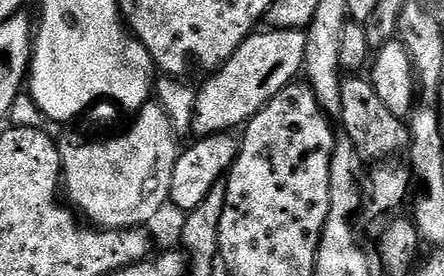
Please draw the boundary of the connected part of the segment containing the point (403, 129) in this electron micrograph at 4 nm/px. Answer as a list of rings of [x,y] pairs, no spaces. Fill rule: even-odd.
[[[348,76],[341,81],[342,112],[339,119],[344,121],[343,133],[348,134],[350,140],[354,140],[354,148],[358,148],[361,163],[380,164],[385,160],[395,159],[392,157],[399,150],[400,153],[407,151],[410,145],[408,124],[405,119],[394,116],[394,112],[390,112],[390,108],[386,108],[386,104],[378,100],[376,90],[367,77],[360,77],[364,76]]]

